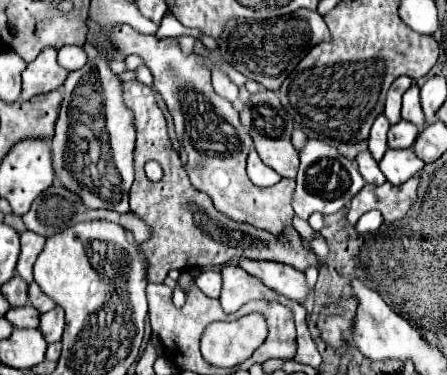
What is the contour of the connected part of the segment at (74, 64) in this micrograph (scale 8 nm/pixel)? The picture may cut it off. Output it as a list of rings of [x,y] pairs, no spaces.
[[[63,46],[59,50],[59,64],[65,70],[79,70],[87,64],[87,54],[81,46]]]

